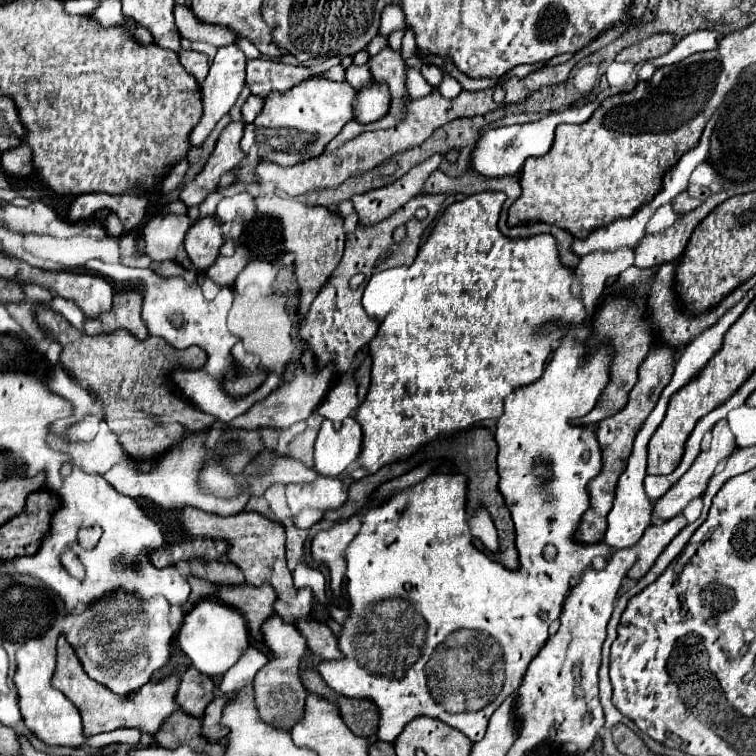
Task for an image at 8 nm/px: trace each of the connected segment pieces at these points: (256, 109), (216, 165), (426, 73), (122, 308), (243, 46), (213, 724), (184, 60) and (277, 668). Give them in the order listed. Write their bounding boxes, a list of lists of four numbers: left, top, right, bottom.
[[241,94,263,123],[193,123,245,181],[421,65,443,87],[85,291,149,339],[236,38,262,59],[203,695,233,741],[177,49,209,83],[251,615,309,731]]

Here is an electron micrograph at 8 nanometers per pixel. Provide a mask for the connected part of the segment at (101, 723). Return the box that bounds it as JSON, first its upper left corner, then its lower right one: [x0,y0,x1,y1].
[51,635,179,737]

